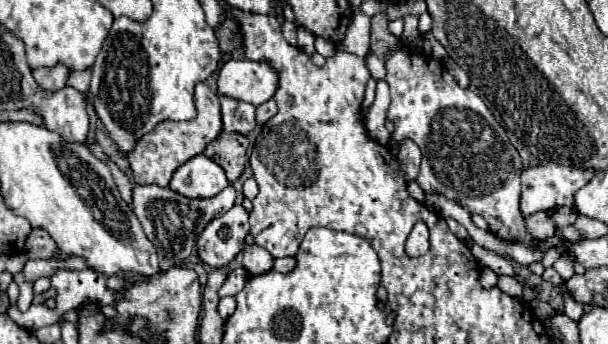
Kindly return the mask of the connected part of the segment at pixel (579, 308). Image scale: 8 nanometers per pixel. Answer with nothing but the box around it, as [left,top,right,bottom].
[559,282,589,322]

